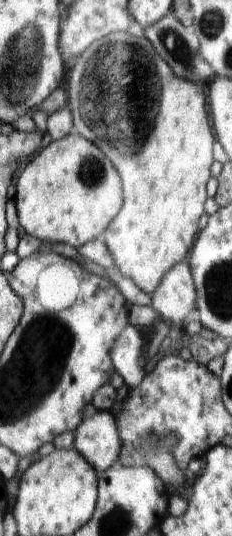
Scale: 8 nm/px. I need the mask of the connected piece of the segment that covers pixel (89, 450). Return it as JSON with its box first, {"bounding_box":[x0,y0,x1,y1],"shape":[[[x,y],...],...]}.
{"bounding_box":[73,410,121,471],"shape":[[[99,410],[81,421],[75,431],[73,445],[97,471],[107,471],[118,462],[121,452],[115,415]]]}

